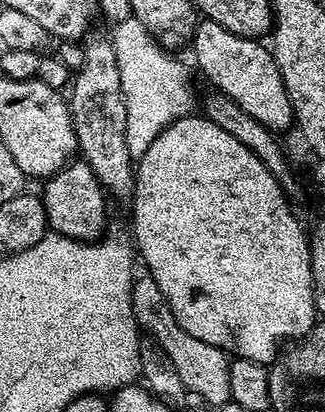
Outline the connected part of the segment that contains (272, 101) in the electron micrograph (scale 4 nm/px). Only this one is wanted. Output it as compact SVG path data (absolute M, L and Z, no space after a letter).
M204 20L195 27L196 62L221 94L230 96L246 116L254 116L267 130L281 132L293 125L292 105L282 76L267 45L251 38L231 34L226 28Z

